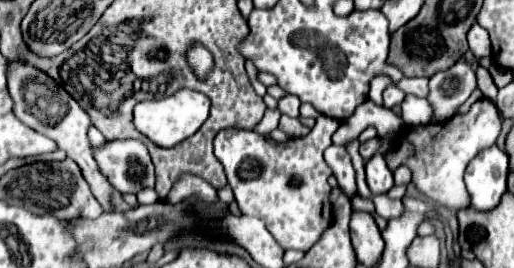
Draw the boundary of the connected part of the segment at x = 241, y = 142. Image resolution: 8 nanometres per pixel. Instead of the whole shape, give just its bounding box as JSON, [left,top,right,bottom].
[214,115,338,251]

